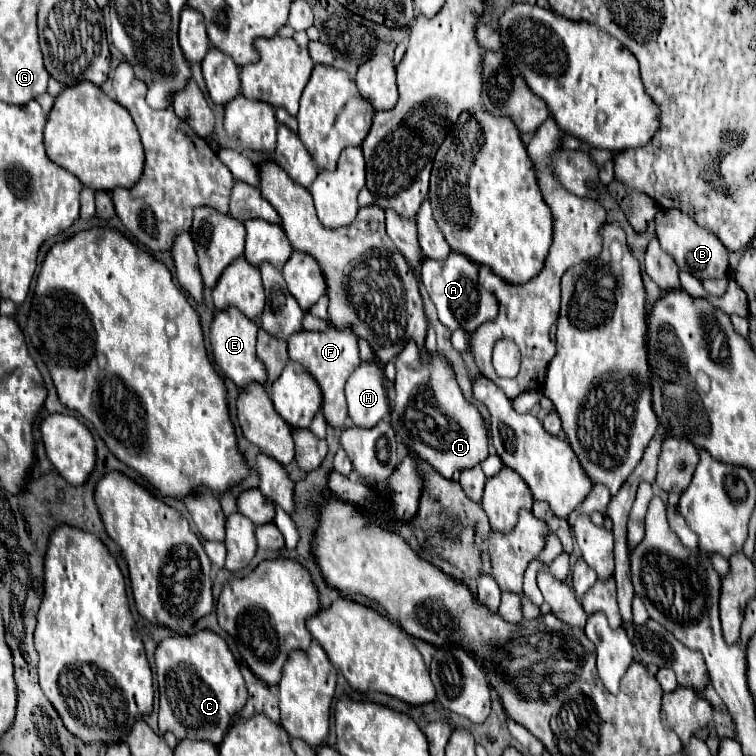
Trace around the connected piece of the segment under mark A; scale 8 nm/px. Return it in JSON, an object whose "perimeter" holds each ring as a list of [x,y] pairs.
{"perimeter":[[[450,252],[446,260],[424,258],[422,284],[438,310],[438,318],[444,322],[446,320],[466,322],[466,332],[474,332],[478,326],[496,318],[498,314],[500,304],[496,302],[496,296],[492,296],[478,284],[478,264],[458,252]]]}

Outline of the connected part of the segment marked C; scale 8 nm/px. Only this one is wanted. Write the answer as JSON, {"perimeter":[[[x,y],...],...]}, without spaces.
{"perimeter":[[[212,630],[164,638],[156,646],[156,672],[160,688],[160,730],[170,730],[178,740],[192,738],[220,744],[230,718],[248,700],[244,678],[224,638]]]}

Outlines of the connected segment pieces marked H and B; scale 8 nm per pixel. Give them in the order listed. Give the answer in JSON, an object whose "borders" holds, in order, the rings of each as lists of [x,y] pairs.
{"borders":[[[[360,364],[346,382],[346,400],[350,420],[360,426],[376,426],[390,414],[390,382],[376,364]]],[[[660,208],[656,214],[656,236],[660,240],[660,246],[666,254],[670,254],[674,258],[674,262],[678,264],[680,270],[696,276],[698,280],[706,280],[706,278],[720,278],[726,274],[728,270],[728,254],[724,244],[708,230],[700,228],[694,218],[690,218],[688,214],[674,210],[674,208]]]]}

